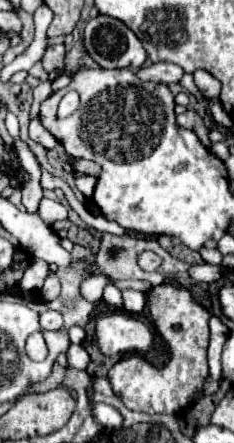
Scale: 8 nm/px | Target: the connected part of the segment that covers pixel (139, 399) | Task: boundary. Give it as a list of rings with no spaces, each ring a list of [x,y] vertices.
[[[172,284],[154,286],[148,296],[148,306],[150,318],[168,346],[168,362],[158,368],[140,356],[124,358],[109,370],[108,379],[114,388],[114,394],[122,400],[126,408],[146,414],[178,414],[182,408],[186,408],[186,404],[194,400],[194,394],[202,390],[206,378],[210,376],[206,358],[210,314],[204,306],[194,302],[192,294],[186,288]]]

